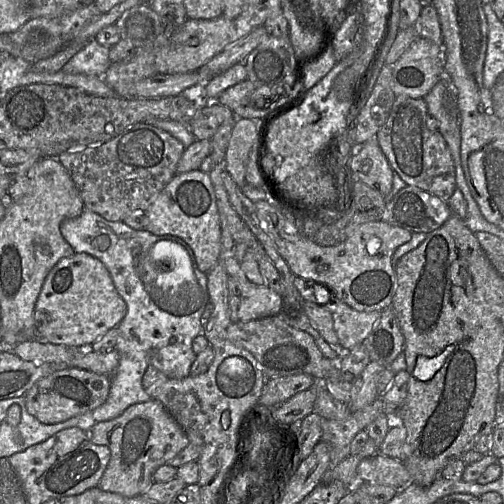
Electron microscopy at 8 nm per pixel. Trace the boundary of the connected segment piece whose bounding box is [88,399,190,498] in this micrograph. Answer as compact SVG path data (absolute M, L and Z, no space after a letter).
M155 399L133 404L118 417L95 424L88 436L93 444L107 446L111 452L98 487L127 498L142 495L153 483L154 472L190 443L181 426Z

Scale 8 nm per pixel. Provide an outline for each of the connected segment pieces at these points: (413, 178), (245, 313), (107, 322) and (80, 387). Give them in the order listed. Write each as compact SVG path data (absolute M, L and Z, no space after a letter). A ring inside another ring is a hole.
M396 95L389 116L375 138L392 170L407 185L416 186L448 203L456 189L455 166L442 134L427 128L427 116L424 98Z
M235 257L224 260L224 267L229 277L238 284L240 302L238 319L249 322L265 317L277 316L282 305L282 297L267 285L258 286L251 283L240 268Z
M86 253L61 259L48 273L35 305L38 338L69 348L88 349L110 329L118 327L127 305L116 290L105 265Z
M65 368L37 381L25 394L29 414L43 424L57 424L98 408L108 398L111 376L78 368Z

